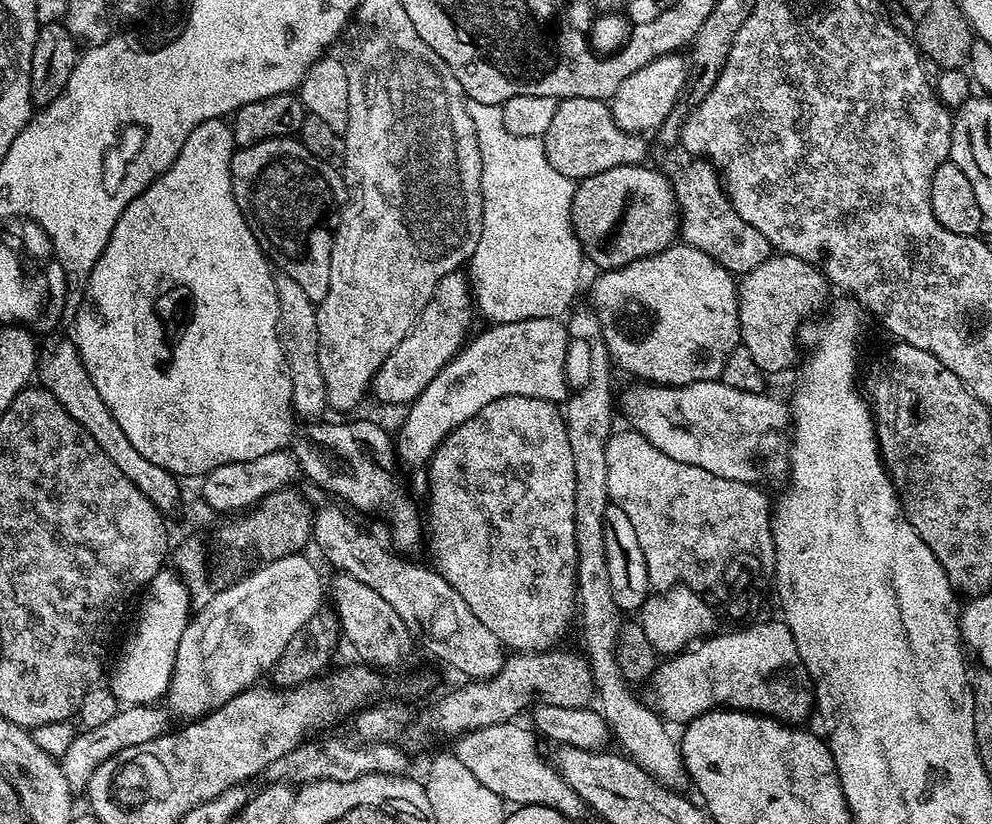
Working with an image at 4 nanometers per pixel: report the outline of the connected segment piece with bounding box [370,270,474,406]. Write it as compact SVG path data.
M460 270L446 274L446 278L438 282L430 302L426 302L406 338L402 338L402 342L398 342L398 346L390 350L386 362L382 362L378 374L372 379L371 395L376 395L384 404L401 406L407 406L416 400L418 394L422 394L422 390L426 390L426 386L434 382L439 372L464 347L473 331L472 314L474 315L474 299L469 277Z

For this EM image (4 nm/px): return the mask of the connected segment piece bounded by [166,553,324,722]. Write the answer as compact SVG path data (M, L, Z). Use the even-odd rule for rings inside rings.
M296 553L259 565L240 580L221 589L210 602L197 609L198 614L195 613L189 619L178 644L172 681L166 693L166 708L173 717L181 716L181 721L191 722L207 716L215 708L230 702L230 698L253 687L263 672L268 674L273 671L290 638L300 631L323 605L324 580L322 582L317 570L306 557L303 553Z

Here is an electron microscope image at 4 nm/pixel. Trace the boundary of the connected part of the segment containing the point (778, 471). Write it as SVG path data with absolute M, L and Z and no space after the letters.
M723 379L703 380L683 384L681 388L671 386L640 386L624 396L624 412L633 429L645 436L662 454L674 458L674 462L686 462L702 470L710 470L718 478L734 482L759 485L765 476L772 480L785 475L790 464L786 451L786 433L790 428L790 408L787 403L764 396L763 391L743 392L724 383Z

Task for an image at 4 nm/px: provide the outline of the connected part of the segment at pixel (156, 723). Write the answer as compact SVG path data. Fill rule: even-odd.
M137 704L124 706L119 710L121 712L116 712L113 716L106 717L101 724L96 724L93 728L78 733L69 742L68 749L65 750L64 756L62 755L60 760L60 769L66 774L66 782L74 790L87 789L94 770L98 770L98 766L102 762L106 762L106 758L118 754L118 750L126 750L126 746L150 742L169 731L170 716L163 707Z

